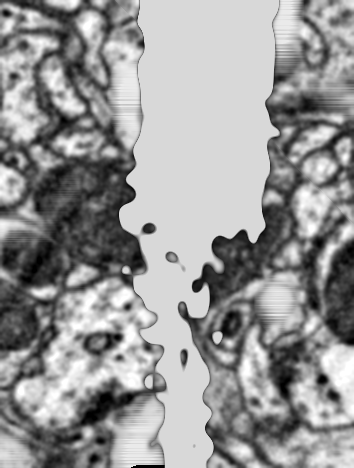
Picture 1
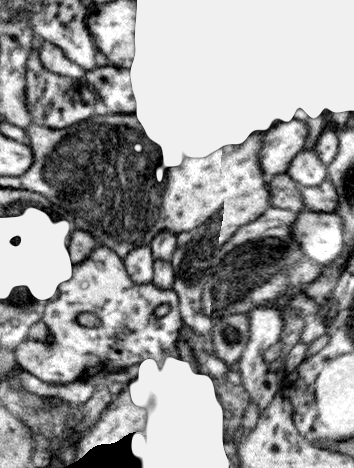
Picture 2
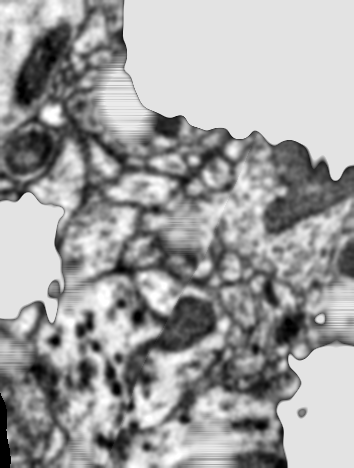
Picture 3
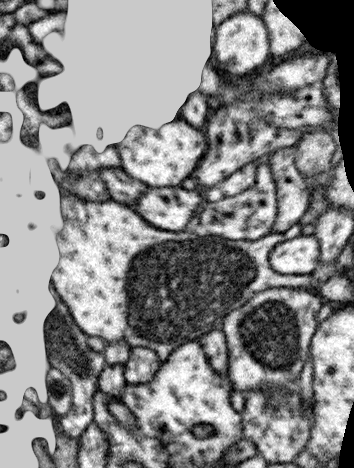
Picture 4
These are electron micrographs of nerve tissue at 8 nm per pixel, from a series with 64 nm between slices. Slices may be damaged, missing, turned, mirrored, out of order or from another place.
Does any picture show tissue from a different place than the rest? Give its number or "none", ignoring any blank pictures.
3

